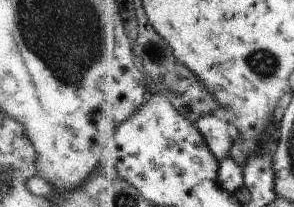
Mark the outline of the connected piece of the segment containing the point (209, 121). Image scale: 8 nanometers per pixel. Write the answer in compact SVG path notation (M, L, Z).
M206 115L198 121L197 126L203 131L214 155L222 162L232 155L234 147L234 133L230 132L231 124L216 115Z

